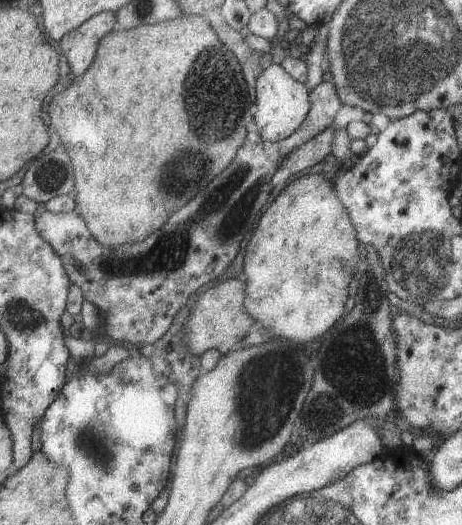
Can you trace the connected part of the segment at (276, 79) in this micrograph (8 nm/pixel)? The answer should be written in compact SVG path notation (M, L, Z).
M271 64L259 72L256 77L256 102L252 105L250 115L261 140L279 142L285 139L304 121L309 108L308 89L295 81L281 64Z

